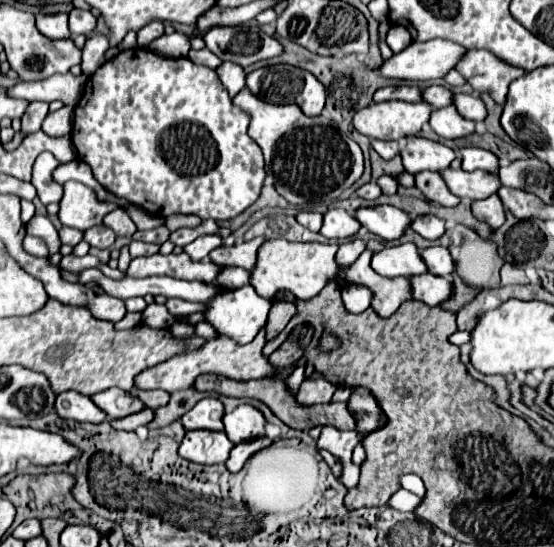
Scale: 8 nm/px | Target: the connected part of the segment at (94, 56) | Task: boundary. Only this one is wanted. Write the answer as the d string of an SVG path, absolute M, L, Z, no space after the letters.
M92 36L88 38L84 50L82 50L82 74L88 78L96 72L96 68L102 64L104 50L108 48L106 36Z

